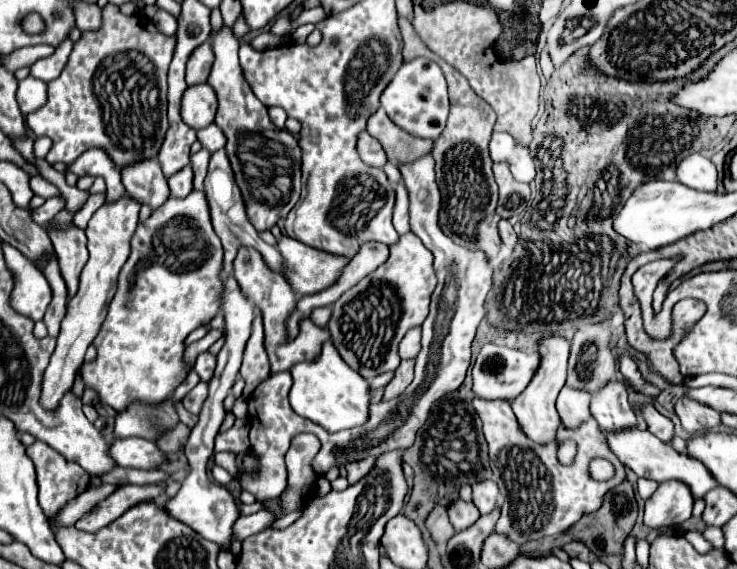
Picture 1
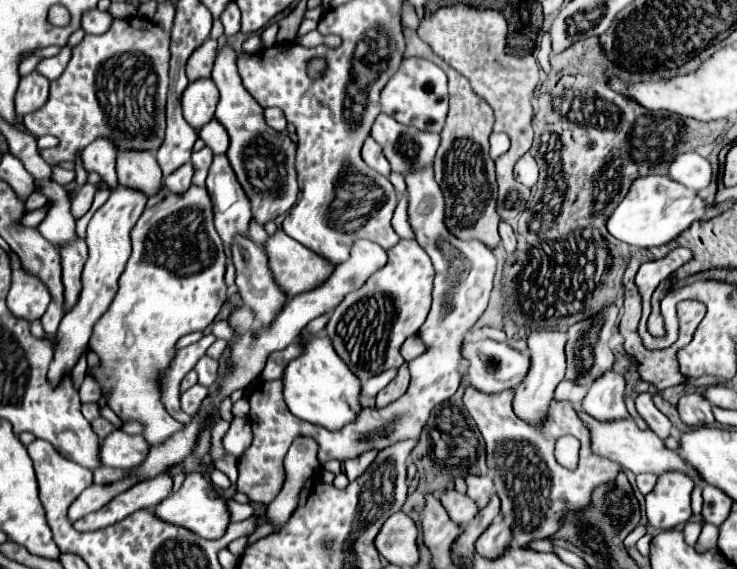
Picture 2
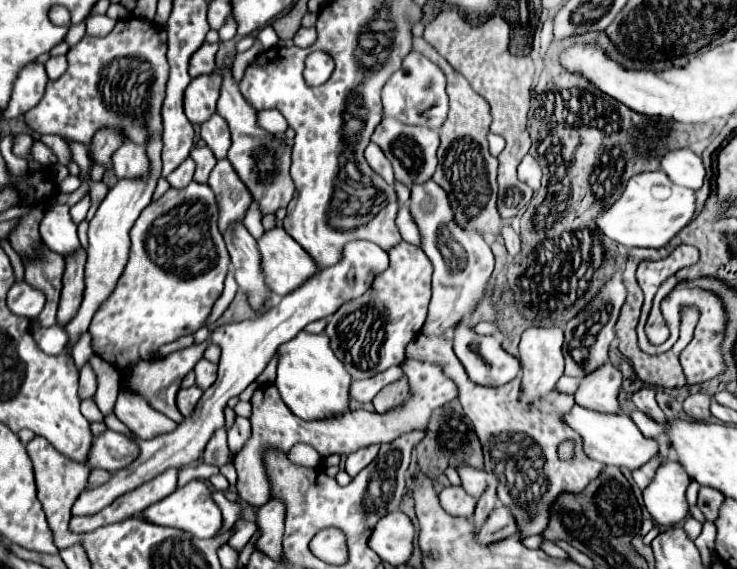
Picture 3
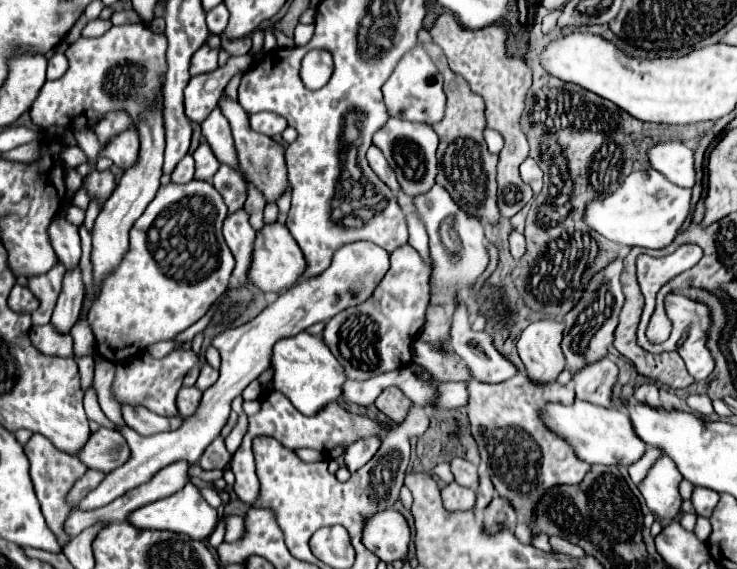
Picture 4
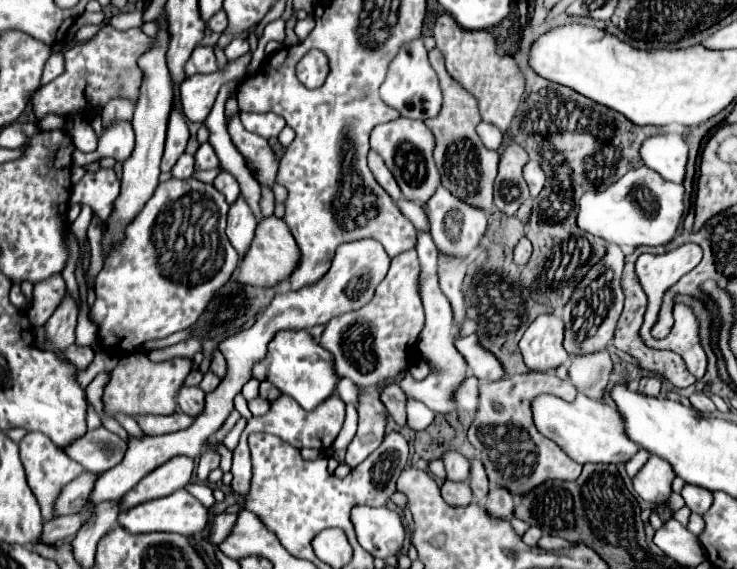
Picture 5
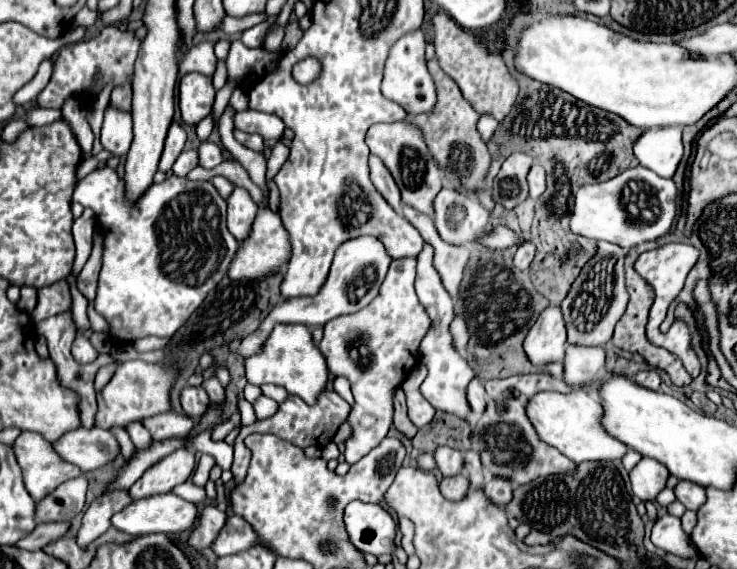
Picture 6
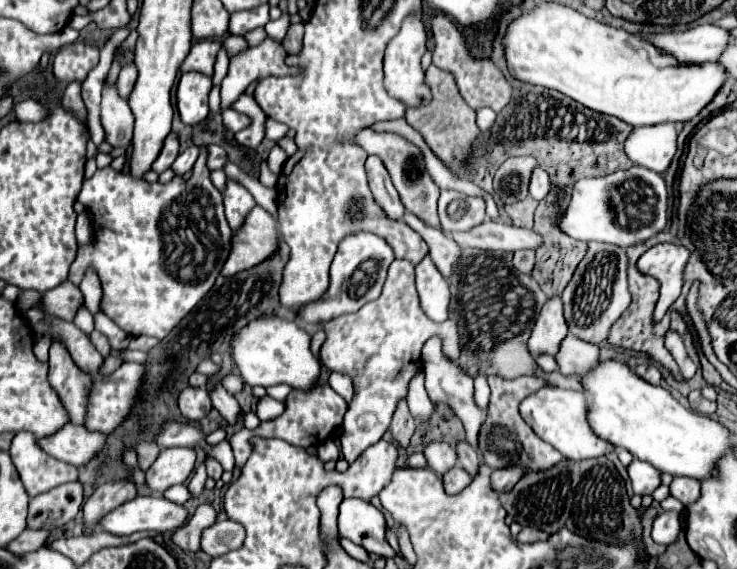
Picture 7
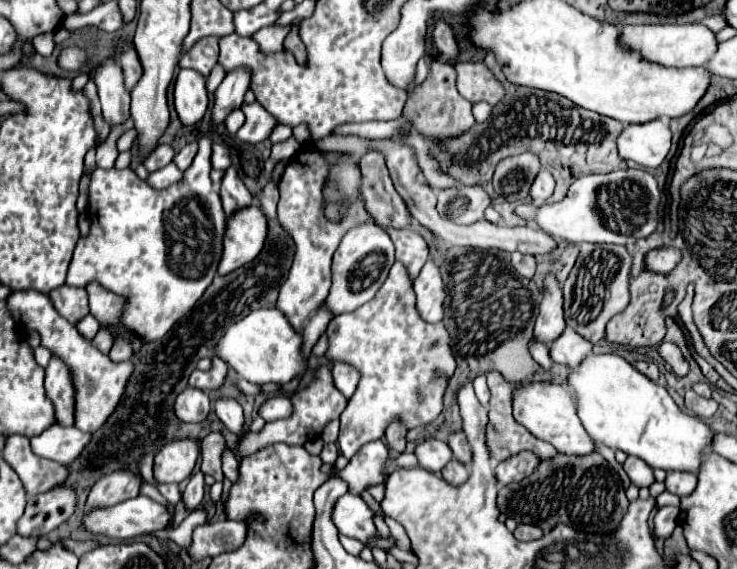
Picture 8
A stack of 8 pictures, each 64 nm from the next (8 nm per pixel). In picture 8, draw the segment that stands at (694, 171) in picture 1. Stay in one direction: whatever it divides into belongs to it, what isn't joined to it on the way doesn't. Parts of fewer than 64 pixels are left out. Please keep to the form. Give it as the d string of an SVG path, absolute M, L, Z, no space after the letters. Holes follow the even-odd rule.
M660 118L644 124L626 124L616 140L618 154L646 168L658 168L670 150L670 136L668 122Z

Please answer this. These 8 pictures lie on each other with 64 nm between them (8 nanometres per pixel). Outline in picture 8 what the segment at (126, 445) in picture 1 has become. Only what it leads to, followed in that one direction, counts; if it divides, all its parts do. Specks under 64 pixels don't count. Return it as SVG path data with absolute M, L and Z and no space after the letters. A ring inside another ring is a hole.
M52 424L38 436L30 438L30 448L40 458L66 464L78 458L78 454L84 450L88 440L90 440L90 434L82 434L74 426L64 428L64 426Z

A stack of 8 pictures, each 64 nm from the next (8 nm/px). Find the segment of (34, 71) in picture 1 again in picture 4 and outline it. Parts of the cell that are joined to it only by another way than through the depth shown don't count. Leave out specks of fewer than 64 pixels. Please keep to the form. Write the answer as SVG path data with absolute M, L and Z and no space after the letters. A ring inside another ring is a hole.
M54 52L50 58L48 58L48 74L46 78L48 80L56 80L58 76L62 76L64 72L68 70L68 60L62 52Z

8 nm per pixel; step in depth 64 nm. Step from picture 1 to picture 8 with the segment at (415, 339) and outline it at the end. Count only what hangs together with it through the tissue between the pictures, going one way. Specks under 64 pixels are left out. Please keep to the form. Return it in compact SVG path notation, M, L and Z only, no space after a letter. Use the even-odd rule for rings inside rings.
M494 370L488 372L486 378L488 378L488 388L492 392L492 398L490 398L490 424L488 424L486 438L488 438L488 448L490 448L490 454L492 454L494 462L502 462L502 460L510 458L510 454L518 454L518 450L534 450L542 460L552 458L556 454L556 450L550 444L546 444L546 442L530 436L530 432L524 426L518 426L518 422L514 422L514 418L512 418L510 392L514 390L516 384L508 384L502 378L502 374L498 374Z

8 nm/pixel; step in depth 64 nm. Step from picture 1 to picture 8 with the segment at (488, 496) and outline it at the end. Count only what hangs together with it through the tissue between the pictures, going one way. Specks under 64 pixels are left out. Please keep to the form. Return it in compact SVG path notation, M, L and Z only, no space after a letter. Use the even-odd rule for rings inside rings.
M428 438L428 440L420 442L414 448L414 454L418 458L418 464L422 468L426 468L428 472L440 472L442 466L446 466L446 462L452 458L446 442L436 440L436 438Z

